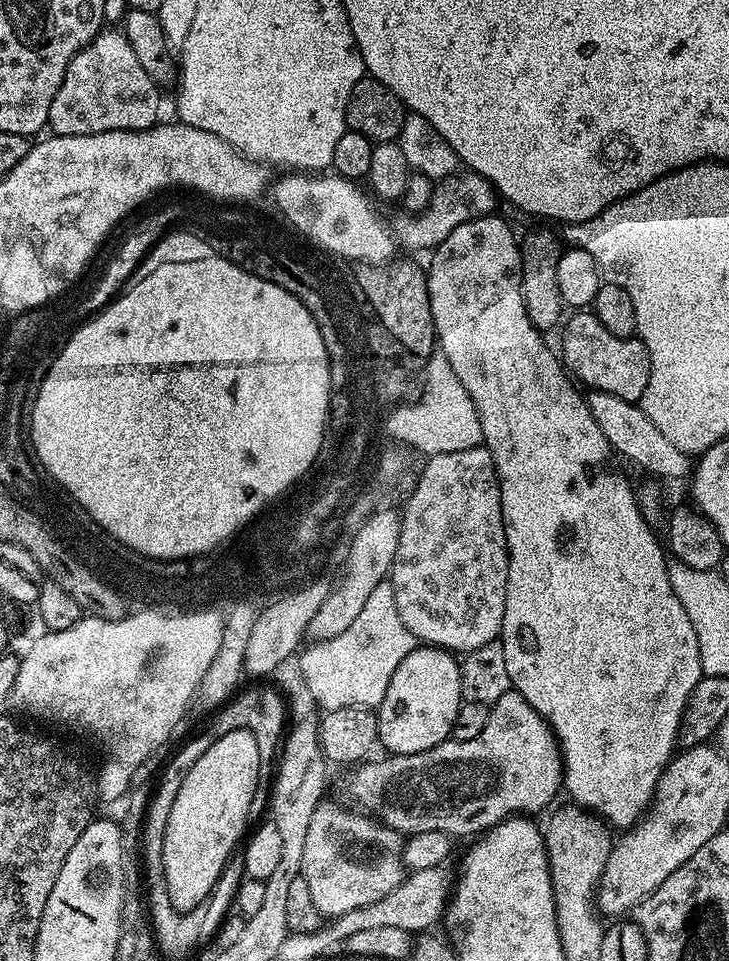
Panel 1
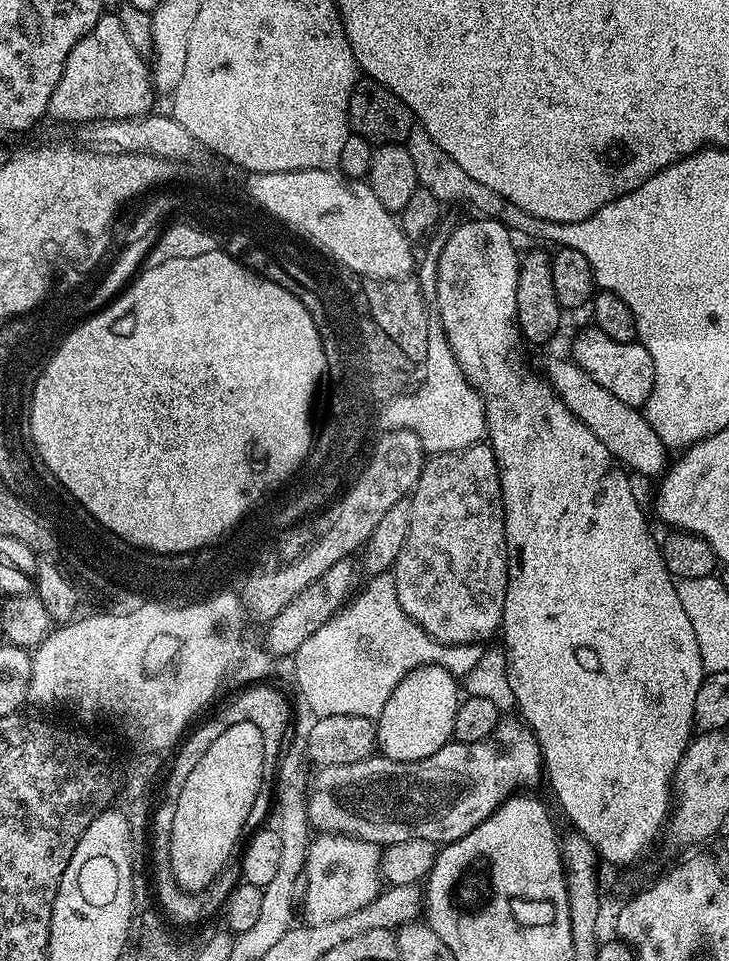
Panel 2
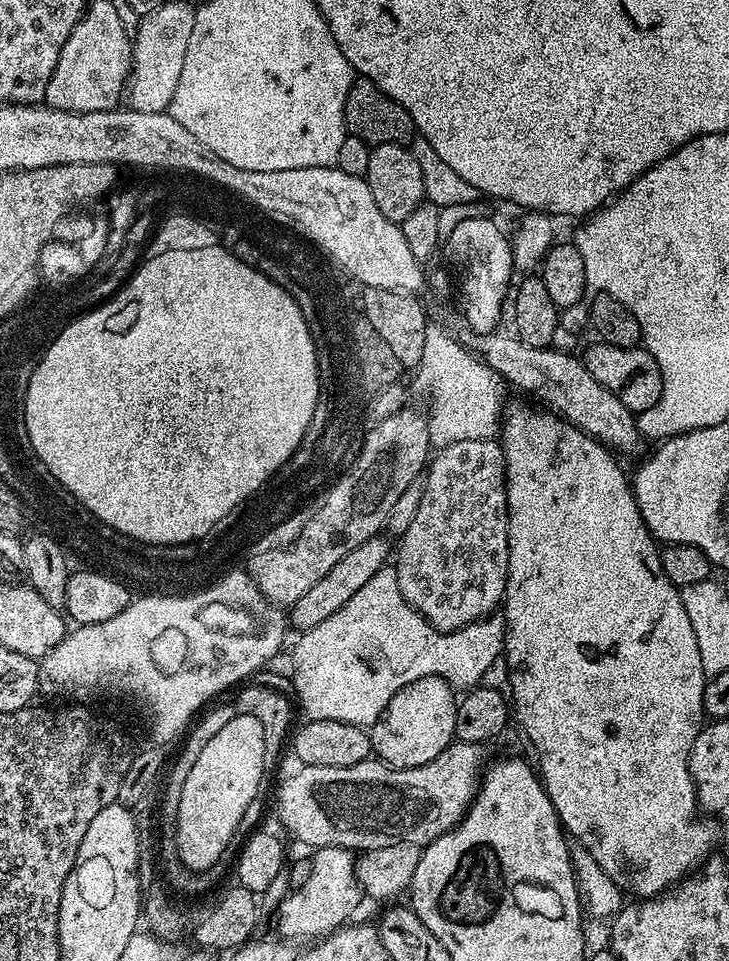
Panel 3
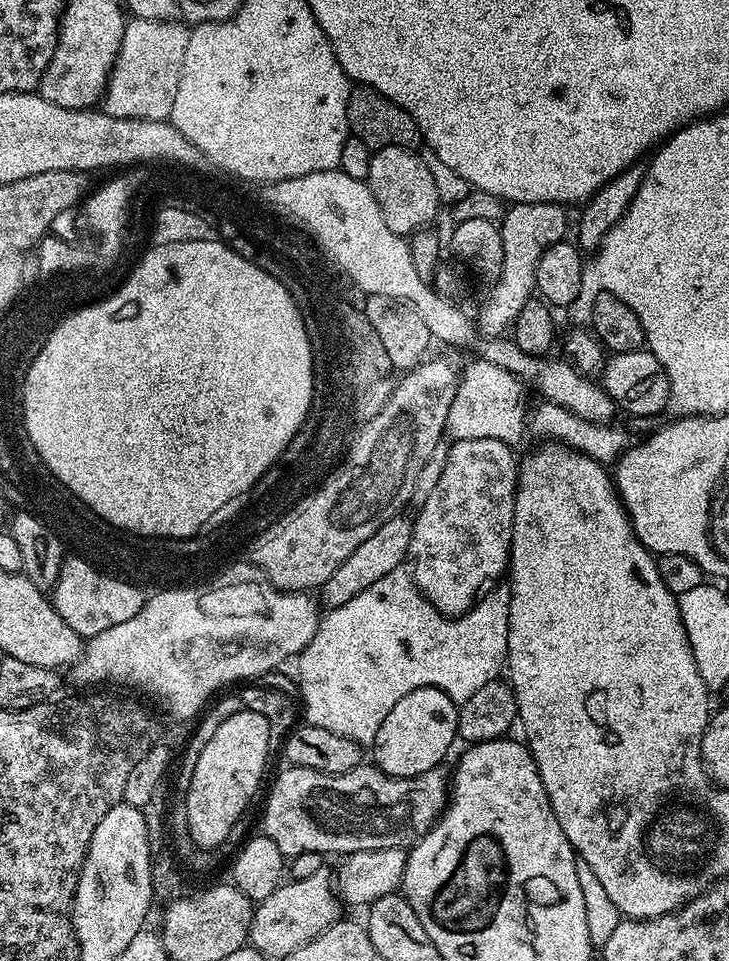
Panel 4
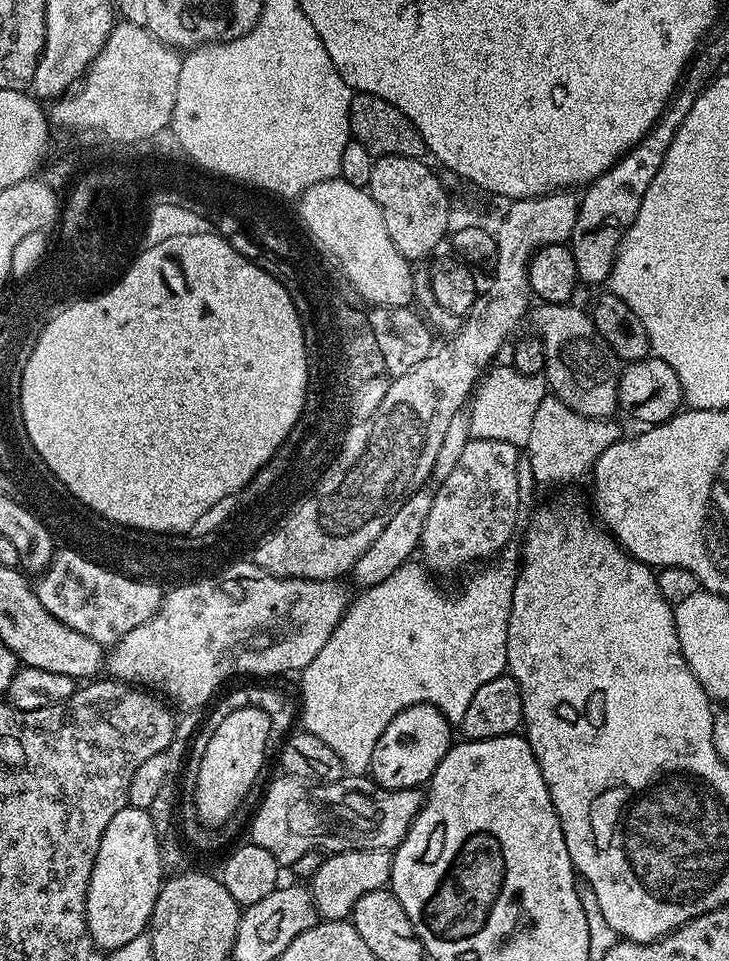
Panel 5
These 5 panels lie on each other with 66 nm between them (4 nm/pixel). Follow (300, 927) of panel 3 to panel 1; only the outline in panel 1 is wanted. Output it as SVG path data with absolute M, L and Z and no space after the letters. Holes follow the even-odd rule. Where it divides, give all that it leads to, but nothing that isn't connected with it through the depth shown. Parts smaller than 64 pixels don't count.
M321 802L314 810L314 818L310 818L310 831L306 833L306 846L302 849L302 866L300 871L309 882L310 896L321 917L341 916L350 910L358 910L358 906L370 906L370 902L378 902L394 886L404 881L402 871L402 836L393 828L388 828L371 815L351 807L339 808L336 804Z

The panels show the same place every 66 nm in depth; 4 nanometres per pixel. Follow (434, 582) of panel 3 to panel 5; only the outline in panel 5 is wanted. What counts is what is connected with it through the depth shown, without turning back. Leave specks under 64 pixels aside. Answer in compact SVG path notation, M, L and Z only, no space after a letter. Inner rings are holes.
M469 439L466 450L462 450L458 462L454 465L454 470L446 477L446 482L442 482L435 491L432 492L432 505L430 506L430 514L426 517L426 526L422 526L422 538L418 549L419 555L424 555L423 563L426 565L427 571L432 574L436 572L456 572L459 568L464 568L467 564L472 564L475 560L479 562L488 562L499 556L502 549L509 547L513 543L512 531L516 528L516 519L520 516L520 464L522 468L522 456L513 444L506 442L498 442L497 440L478 440Z

